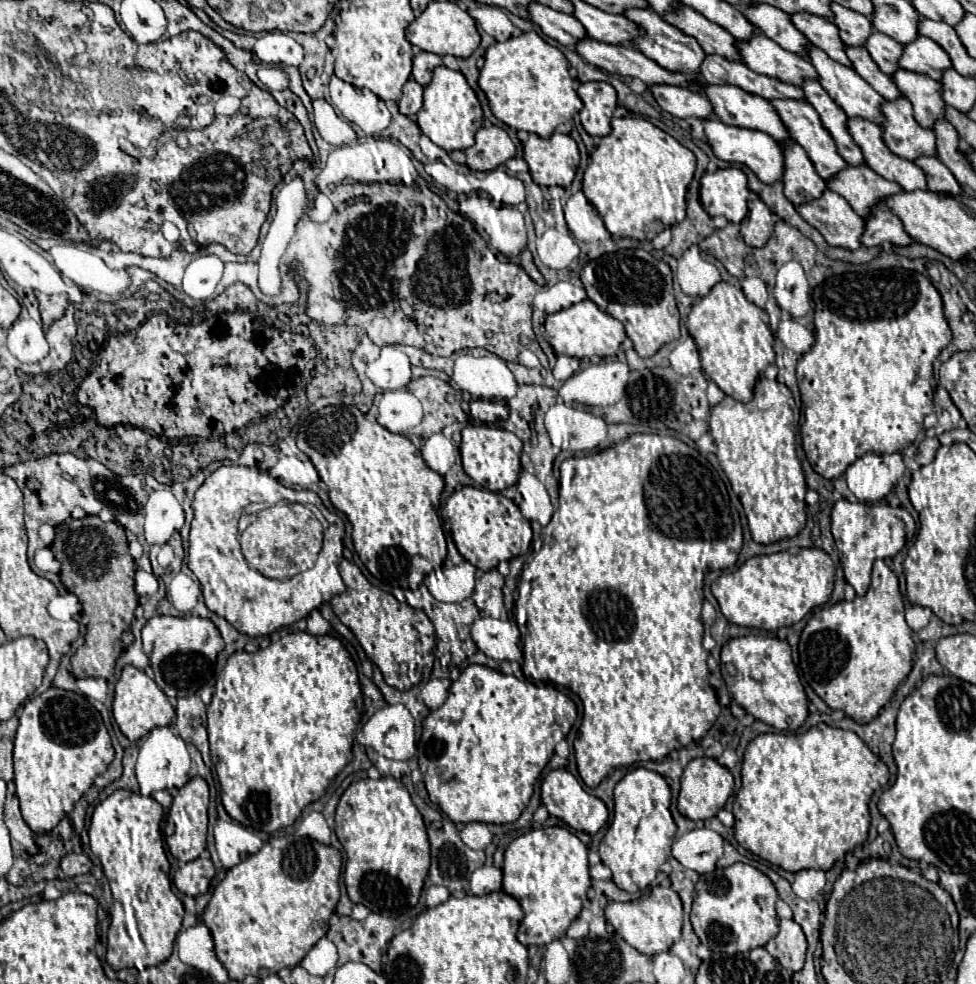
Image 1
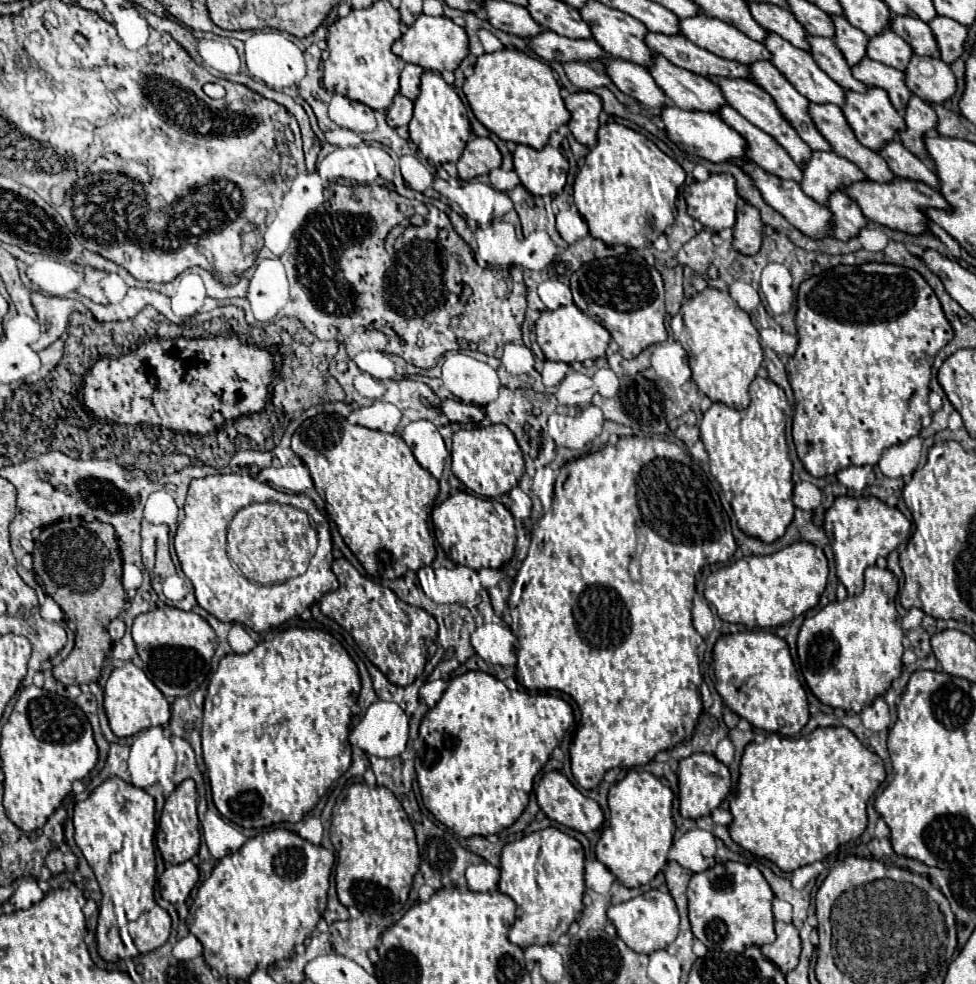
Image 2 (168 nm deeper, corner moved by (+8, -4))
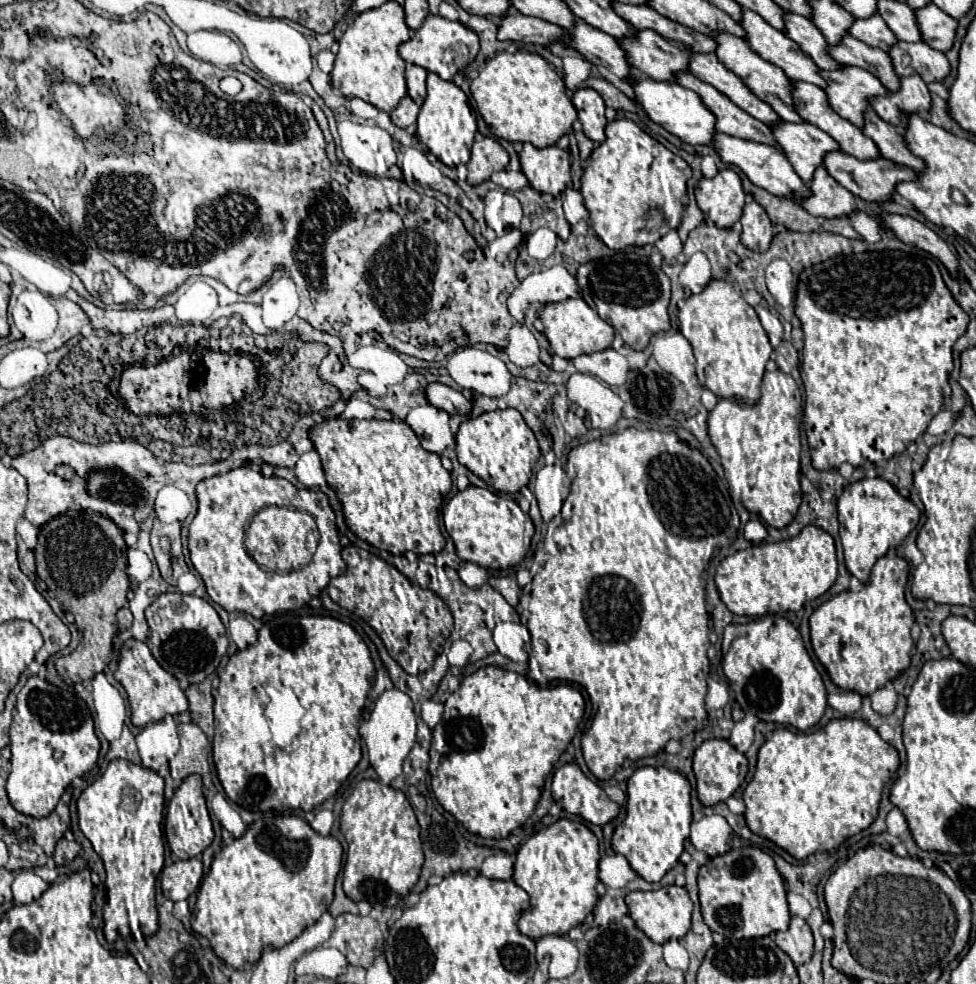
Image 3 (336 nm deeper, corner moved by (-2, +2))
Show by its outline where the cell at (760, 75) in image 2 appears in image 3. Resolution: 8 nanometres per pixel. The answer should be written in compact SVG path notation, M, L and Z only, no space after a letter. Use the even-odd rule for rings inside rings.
M719 32L713 40L717 42L715 54L717 54L719 62L721 62L727 70L731 70L733 74L737 74L737 78L741 78L741 82L745 82L745 86L749 86L749 90L751 90L757 98L761 98L765 104L769 104L769 106L779 114L779 118L783 118L783 120L787 120L787 122L803 122L803 120L799 118L799 114L795 112L795 108L793 108L791 82L789 82L789 78L783 74L781 68L773 66L771 62L765 62L765 60L763 60L759 54L755 54L755 52L747 46L747 42L745 42L743 38L739 38L739 36L733 36L733 34L729 34L729 32Z

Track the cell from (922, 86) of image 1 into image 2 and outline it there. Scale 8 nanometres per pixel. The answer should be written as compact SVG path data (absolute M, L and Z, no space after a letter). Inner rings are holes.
M863 58L861 64L853 66L853 76L869 88L883 88L889 94L889 100L895 106L895 110L903 112L903 108L907 108L911 90L907 88L905 74L901 70L889 68L871 58Z

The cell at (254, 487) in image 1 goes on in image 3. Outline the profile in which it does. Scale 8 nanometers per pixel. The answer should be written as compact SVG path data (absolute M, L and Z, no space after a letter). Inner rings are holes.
M241 466L223 476L201 480L195 488L195 494L199 500L199 510L189 526L191 562L203 578L211 600L221 604L227 612L245 612L253 618L263 618L265 614L281 610L297 610L313 596L319 596L331 578L341 576L347 570L341 558L335 514L323 492L297 488L289 480L277 476L265 478L261 472ZM263 506L295 508L309 512L315 518L321 540L317 544L317 554L313 554L311 558L313 562L299 570L281 574L273 570L263 570L249 556L249 552L245 550L245 530L253 514Z

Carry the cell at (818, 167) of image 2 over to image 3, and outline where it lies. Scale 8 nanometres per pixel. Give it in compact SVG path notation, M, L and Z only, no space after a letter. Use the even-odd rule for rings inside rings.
M777 120L777 126L769 126L775 144L781 148L785 158L791 162L797 176L807 184L813 178L813 170L823 166L823 156L829 150L839 150L837 142L823 130L809 122L785 122Z

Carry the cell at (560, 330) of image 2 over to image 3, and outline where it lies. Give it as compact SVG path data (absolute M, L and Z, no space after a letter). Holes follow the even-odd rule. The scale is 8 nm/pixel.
M581 296L579 298L569 298L565 302L547 304L543 308L541 320L545 324L545 336L551 344L551 354L557 354L561 358L573 360L575 356L593 354L593 352L611 348L611 344L613 344L615 330L605 320L601 320L599 314L593 308L589 308Z

